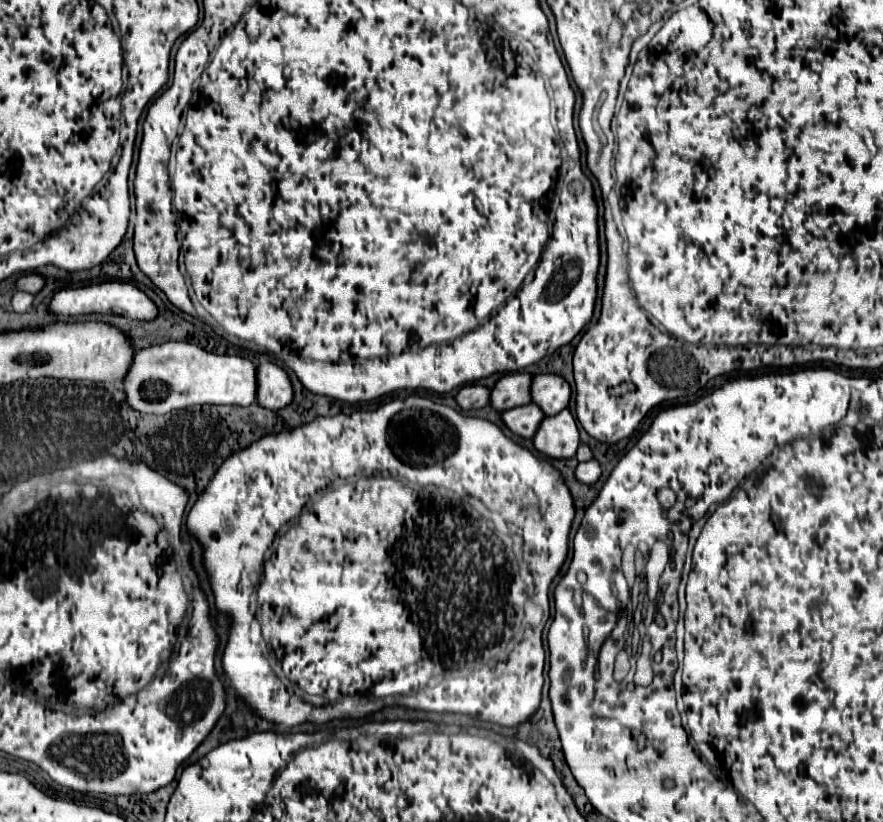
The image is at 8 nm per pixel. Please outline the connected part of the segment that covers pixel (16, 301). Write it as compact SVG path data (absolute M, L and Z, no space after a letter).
M17 290L13 296L13 310L15 312L27 312L31 308L31 302L33 302L33 294Z

